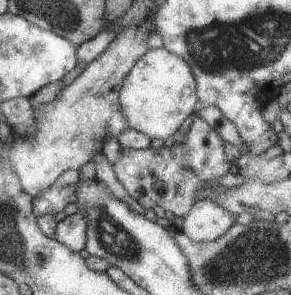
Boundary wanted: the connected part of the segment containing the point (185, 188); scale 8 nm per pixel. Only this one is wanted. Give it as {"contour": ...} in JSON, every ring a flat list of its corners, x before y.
{"contour":[[195,116,189,132,182,142,170,147,145,150,122,148,120,159,113,168,118,179,127,187,132,199,135,199,145,209,162,207,183,219,195,206,198,191,226,177,236,163,226,155,226,141,220,133,210,127,202,117]]}

